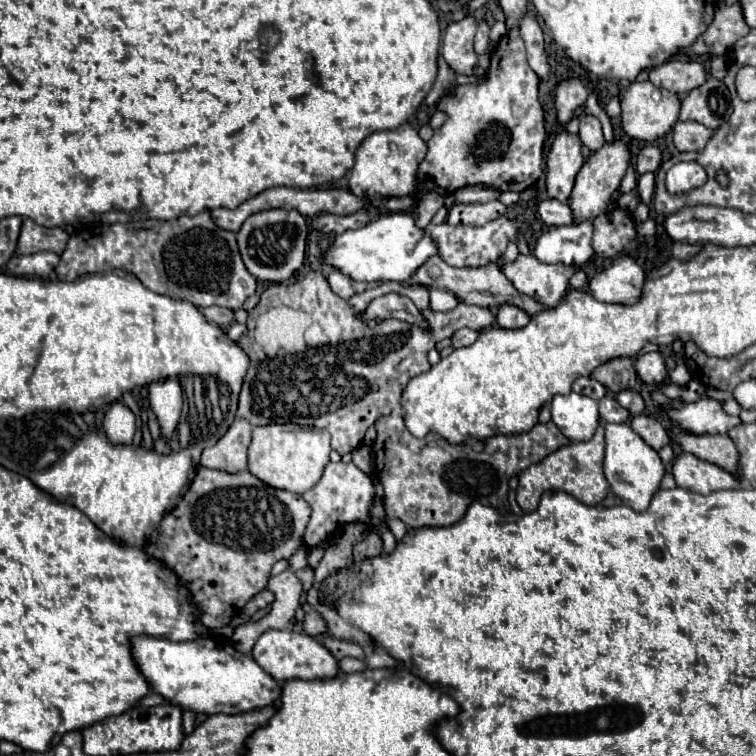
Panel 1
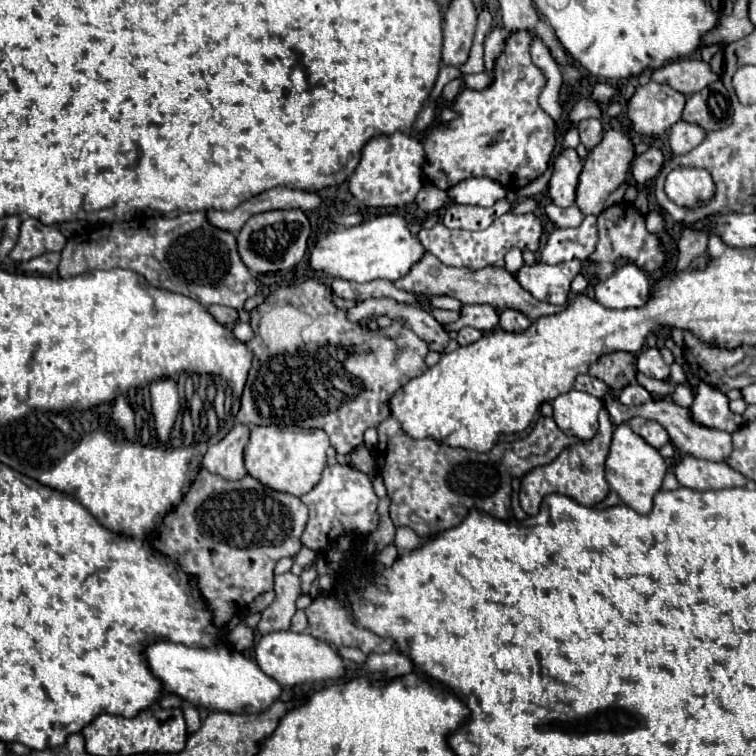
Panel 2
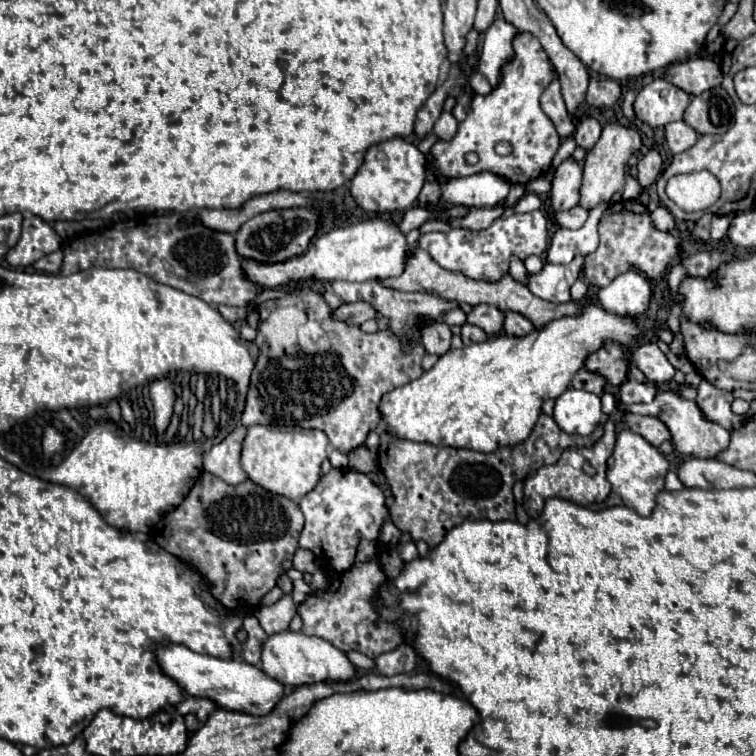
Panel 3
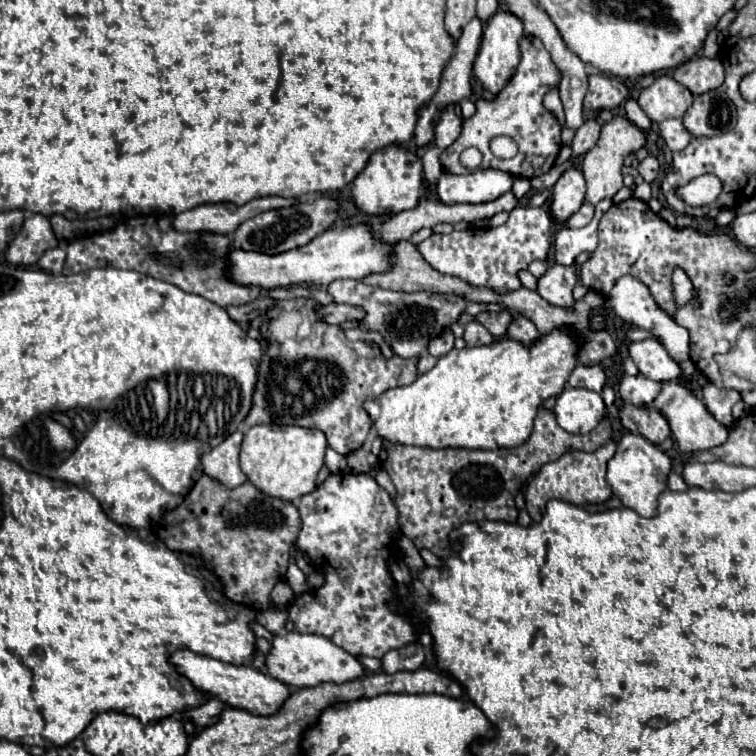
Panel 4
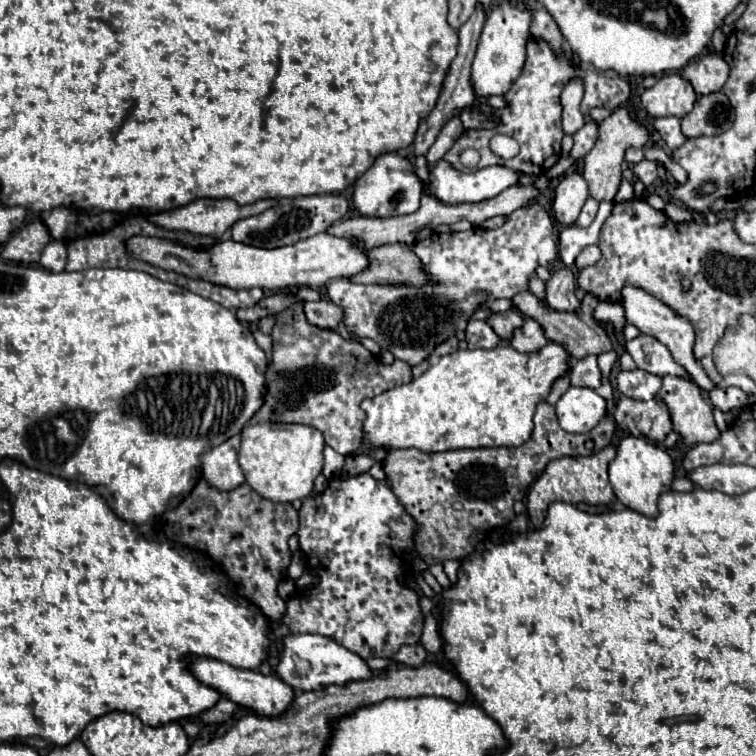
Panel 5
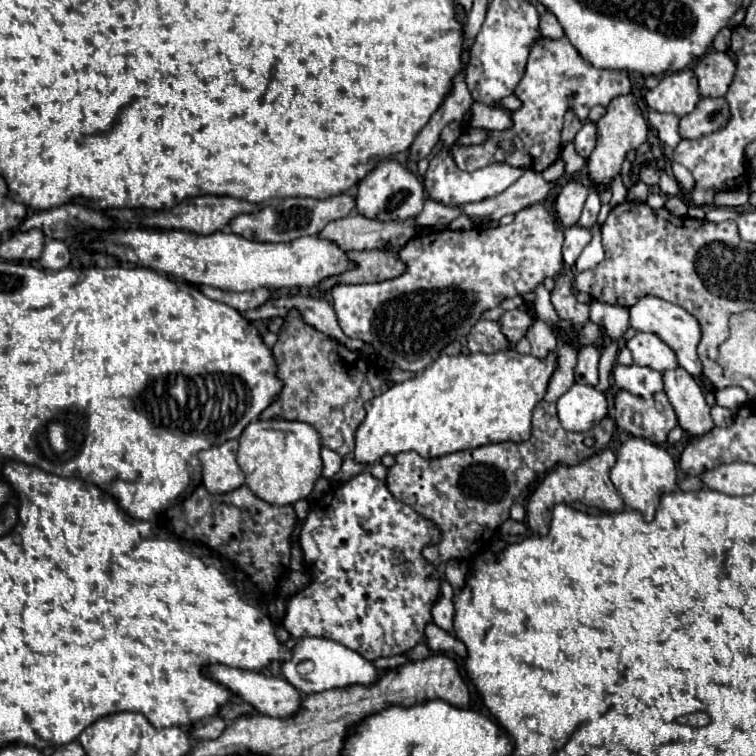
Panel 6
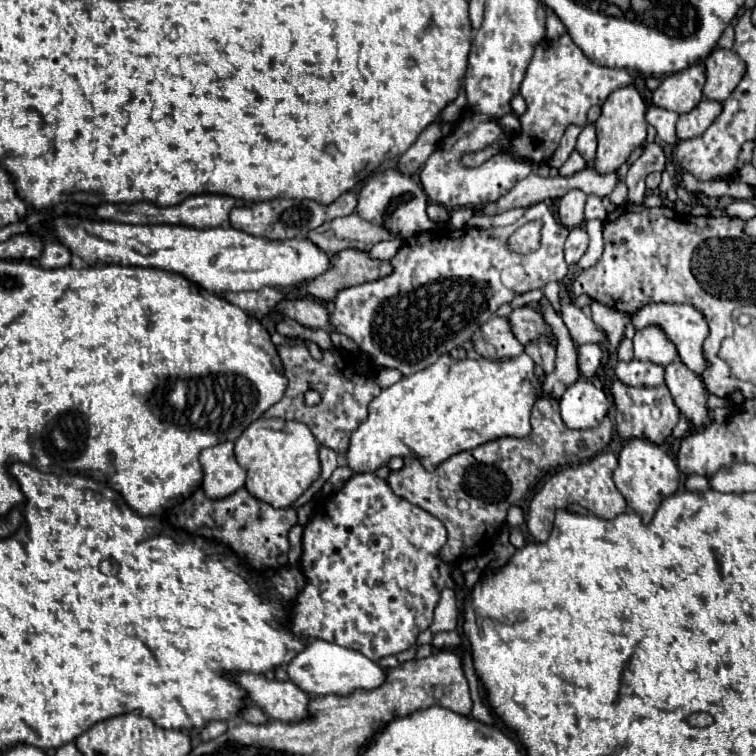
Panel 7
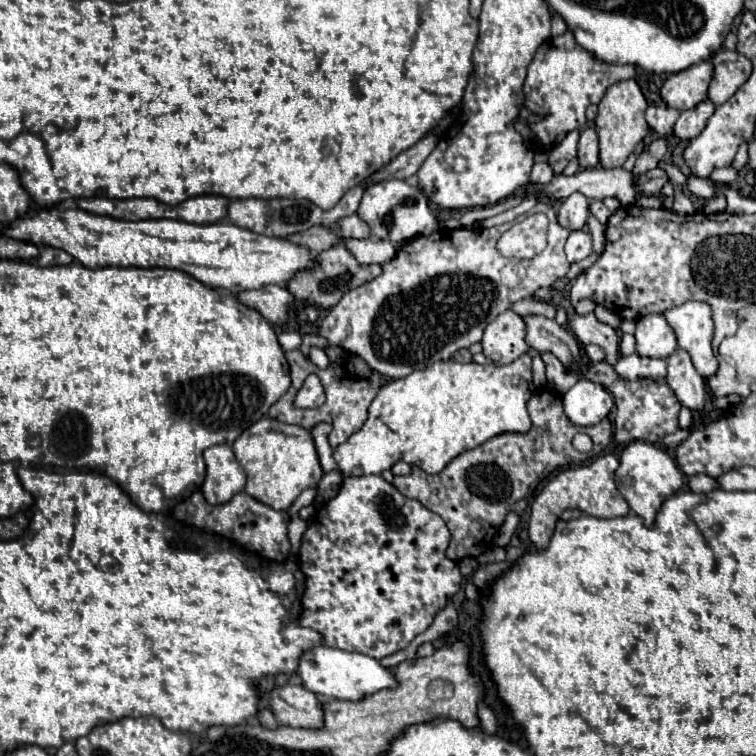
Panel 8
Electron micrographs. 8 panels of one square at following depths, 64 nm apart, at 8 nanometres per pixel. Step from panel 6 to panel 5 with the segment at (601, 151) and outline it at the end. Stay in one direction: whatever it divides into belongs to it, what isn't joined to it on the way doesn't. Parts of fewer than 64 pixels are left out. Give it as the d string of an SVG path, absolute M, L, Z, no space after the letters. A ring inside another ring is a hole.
M616 108L602 124L600 124L600 136L594 144L594 148L584 156L584 178L590 188L590 196L598 202L602 200L614 200L614 194L620 188L622 182L622 162L628 148L642 148L648 142L648 130L634 120L634 116L626 108Z

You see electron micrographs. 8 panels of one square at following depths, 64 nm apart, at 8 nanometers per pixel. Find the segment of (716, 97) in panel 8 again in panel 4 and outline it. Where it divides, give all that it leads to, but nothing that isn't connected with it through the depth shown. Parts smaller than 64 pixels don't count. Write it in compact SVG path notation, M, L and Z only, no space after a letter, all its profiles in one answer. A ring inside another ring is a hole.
M692 58L680 68L674 68L672 78L680 84L684 84L692 94L704 94L710 90L716 90L724 82L724 68L720 60L710 58Z

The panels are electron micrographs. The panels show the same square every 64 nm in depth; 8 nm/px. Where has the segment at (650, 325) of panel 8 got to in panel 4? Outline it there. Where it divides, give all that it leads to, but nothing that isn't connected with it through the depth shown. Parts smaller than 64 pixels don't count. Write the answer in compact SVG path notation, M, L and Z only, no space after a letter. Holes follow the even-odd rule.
M656 340L632 342L630 358L638 366L640 374L648 376L650 380L668 382L668 380L678 380L678 376L682 376L680 366L670 358L666 348Z

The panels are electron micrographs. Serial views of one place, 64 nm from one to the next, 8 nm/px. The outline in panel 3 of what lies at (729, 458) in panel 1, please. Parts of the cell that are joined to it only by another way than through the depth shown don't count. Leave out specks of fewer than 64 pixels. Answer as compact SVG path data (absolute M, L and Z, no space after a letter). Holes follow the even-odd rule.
M664 390L660 394L656 394L656 398L650 404L618 404L618 408L622 412L632 412L632 414L644 414L644 416L656 416L658 420L662 420L672 436L672 444L680 454L690 454L694 458L716 458L724 448L728 448L728 440L730 440L730 432L724 430L722 426L708 422L704 418L704 414L700 412L700 408L696 406L696 402L692 400L684 400L680 398L674 390Z

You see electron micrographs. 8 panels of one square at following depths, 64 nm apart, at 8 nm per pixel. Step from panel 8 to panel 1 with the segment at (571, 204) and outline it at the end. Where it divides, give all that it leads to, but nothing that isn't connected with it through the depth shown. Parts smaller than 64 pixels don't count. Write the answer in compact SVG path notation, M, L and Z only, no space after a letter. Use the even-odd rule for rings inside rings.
M562 130L556 134L548 154L546 154L546 190L548 196L560 202L566 202L578 170L584 164L582 142L578 134Z

